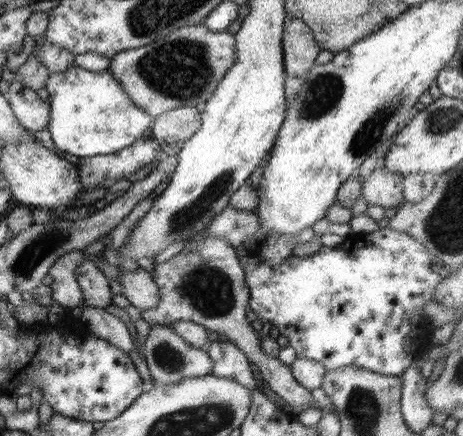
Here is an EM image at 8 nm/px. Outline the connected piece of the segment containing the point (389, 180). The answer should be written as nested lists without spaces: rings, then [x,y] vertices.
[[[378,167],[362,183],[362,195],[367,205],[381,205],[381,207],[399,207],[406,199],[403,197],[400,179],[403,175],[397,175],[385,167]]]

